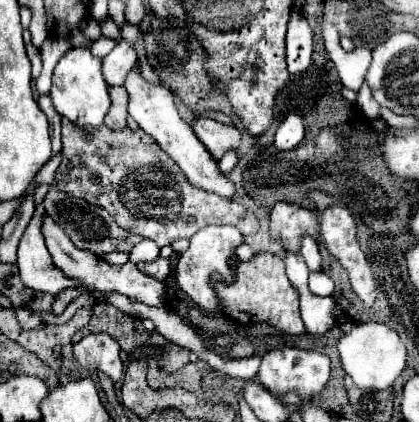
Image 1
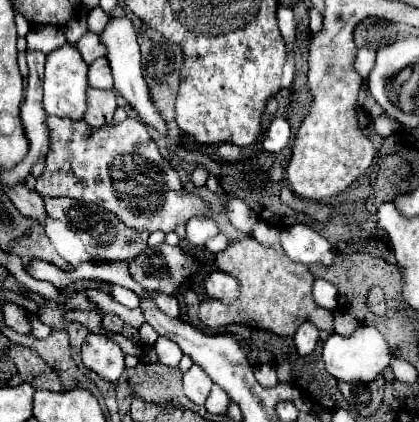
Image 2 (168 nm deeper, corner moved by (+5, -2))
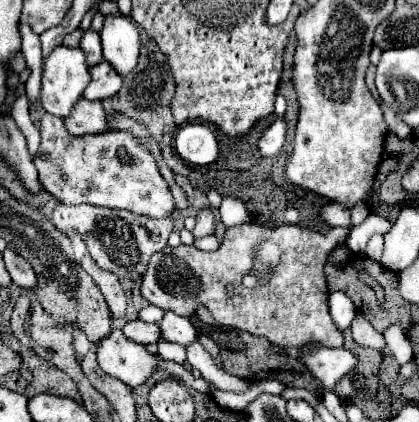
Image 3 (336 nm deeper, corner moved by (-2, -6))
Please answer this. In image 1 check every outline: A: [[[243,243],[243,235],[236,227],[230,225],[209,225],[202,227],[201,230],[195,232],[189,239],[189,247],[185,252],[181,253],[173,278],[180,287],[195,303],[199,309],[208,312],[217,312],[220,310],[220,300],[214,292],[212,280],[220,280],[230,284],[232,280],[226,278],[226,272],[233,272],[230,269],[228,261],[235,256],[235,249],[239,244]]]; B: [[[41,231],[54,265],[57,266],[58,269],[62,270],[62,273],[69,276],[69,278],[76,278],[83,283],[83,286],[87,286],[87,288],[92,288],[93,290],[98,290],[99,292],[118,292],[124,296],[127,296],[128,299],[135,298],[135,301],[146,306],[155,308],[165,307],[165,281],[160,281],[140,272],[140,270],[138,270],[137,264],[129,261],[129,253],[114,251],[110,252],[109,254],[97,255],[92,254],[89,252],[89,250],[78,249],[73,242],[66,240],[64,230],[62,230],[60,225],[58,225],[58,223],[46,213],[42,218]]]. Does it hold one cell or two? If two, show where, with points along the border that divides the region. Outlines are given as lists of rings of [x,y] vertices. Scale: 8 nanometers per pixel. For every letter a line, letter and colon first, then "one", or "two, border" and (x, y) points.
A: one
B: two, border (98, 255), (97, 257), (100, 260), (114, 265), (122, 265), (128, 261)

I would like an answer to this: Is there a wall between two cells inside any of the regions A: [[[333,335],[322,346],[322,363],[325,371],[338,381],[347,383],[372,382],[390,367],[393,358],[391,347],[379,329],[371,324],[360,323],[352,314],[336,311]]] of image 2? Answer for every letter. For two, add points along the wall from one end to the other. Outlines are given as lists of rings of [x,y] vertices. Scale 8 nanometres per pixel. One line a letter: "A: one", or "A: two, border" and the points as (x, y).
A: two, border (360, 323), (349, 334), (335, 333)

